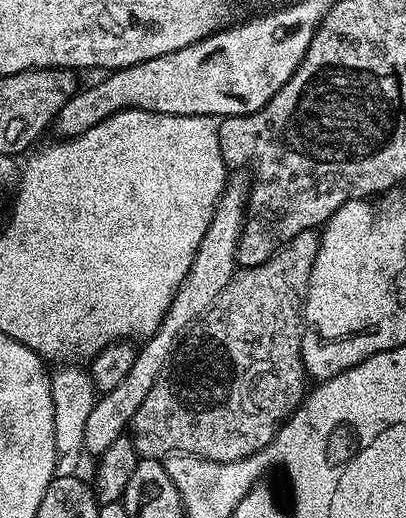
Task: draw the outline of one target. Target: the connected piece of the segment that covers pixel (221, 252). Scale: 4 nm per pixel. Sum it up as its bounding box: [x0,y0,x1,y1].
[84,171,250,458]

